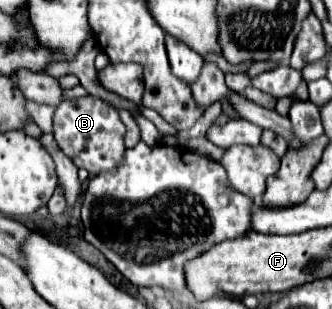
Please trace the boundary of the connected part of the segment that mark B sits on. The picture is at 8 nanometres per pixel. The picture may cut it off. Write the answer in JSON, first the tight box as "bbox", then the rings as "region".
{"bbox":[53,96,125,176],"region":[[[83,96],[63,100],[53,116],[53,134],[55,142],[73,160],[73,164],[77,168],[85,168],[91,176],[121,166],[121,160],[125,158],[125,124],[121,122],[117,108],[101,98]]]}

